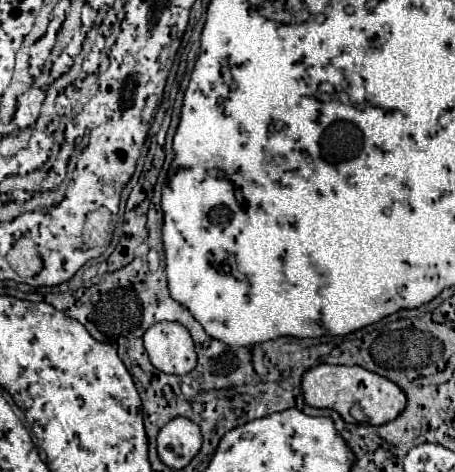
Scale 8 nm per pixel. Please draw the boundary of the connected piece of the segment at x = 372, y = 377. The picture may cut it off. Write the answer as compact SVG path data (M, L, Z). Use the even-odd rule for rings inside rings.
M317 365L303 375L301 385L303 385L303 395L305 395L307 405L335 409L341 413L341 417L347 423L355 423L355 419L351 415L351 407L355 403L359 403L363 415L367 417L365 425L385 425L385 423L397 419L407 405L405 393L393 381L389 381L377 373L371 373L363 367L357 367L357 365L353 365L353 367Z

